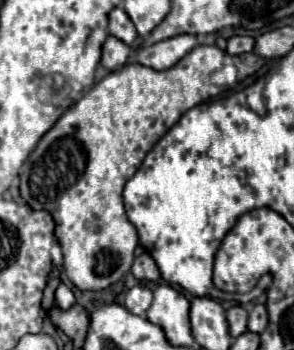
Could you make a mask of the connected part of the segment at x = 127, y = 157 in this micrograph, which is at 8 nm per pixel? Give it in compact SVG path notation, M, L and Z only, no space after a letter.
M216 45L194 47L186 57L182 57L176 67L166 71L154 71L144 65L126 65L118 71L108 73L100 79L80 101L76 101L58 123L38 141L36 149L30 153L28 161L20 171L20 193L22 199L32 209L46 209L56 221L56 237L64 253L64 271L68 279L82 291L100 291L116 281L120 281L132 267L134 249L138 245L136 227L128 221L122 205L122 189L130 177L136 175L146 153L158 143L158 139L178 123L178 119L194 105L208 101L218 95L223 88L233 87L238 77L244 79L256 73L266 59L256 53L229 55Z

